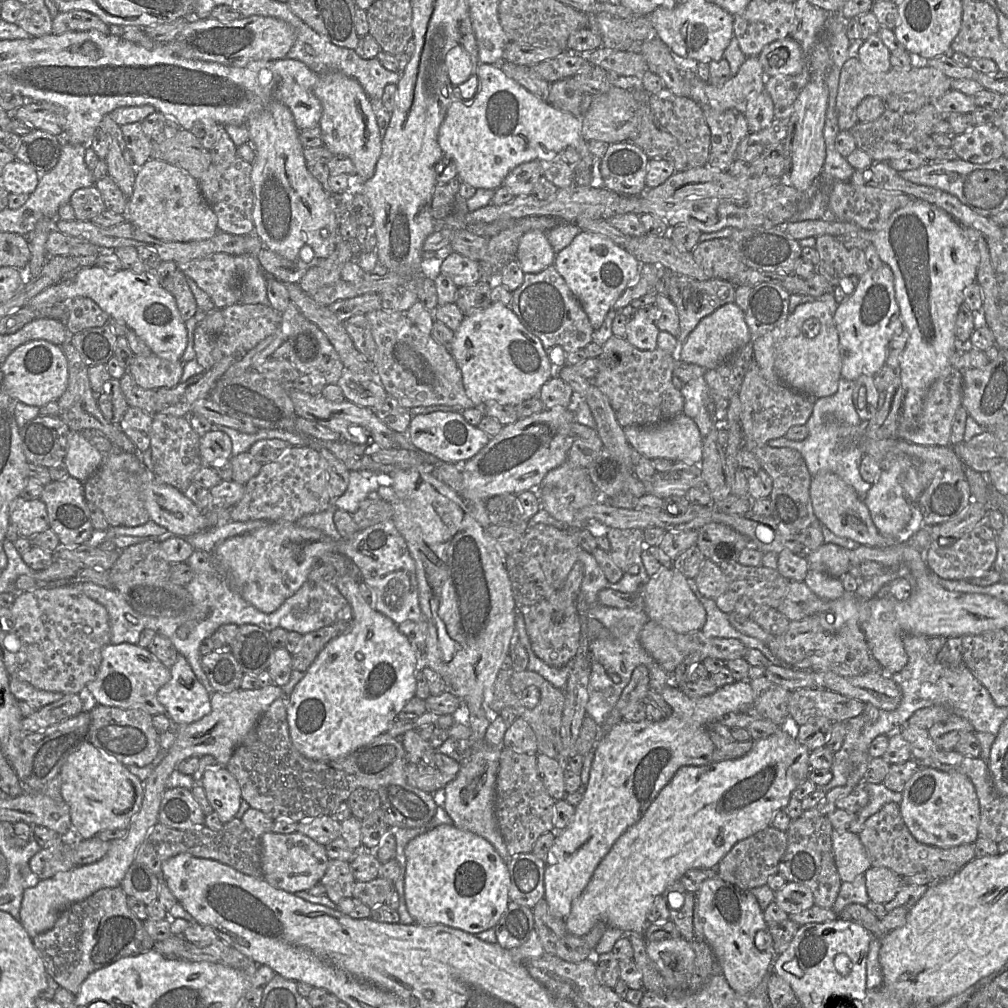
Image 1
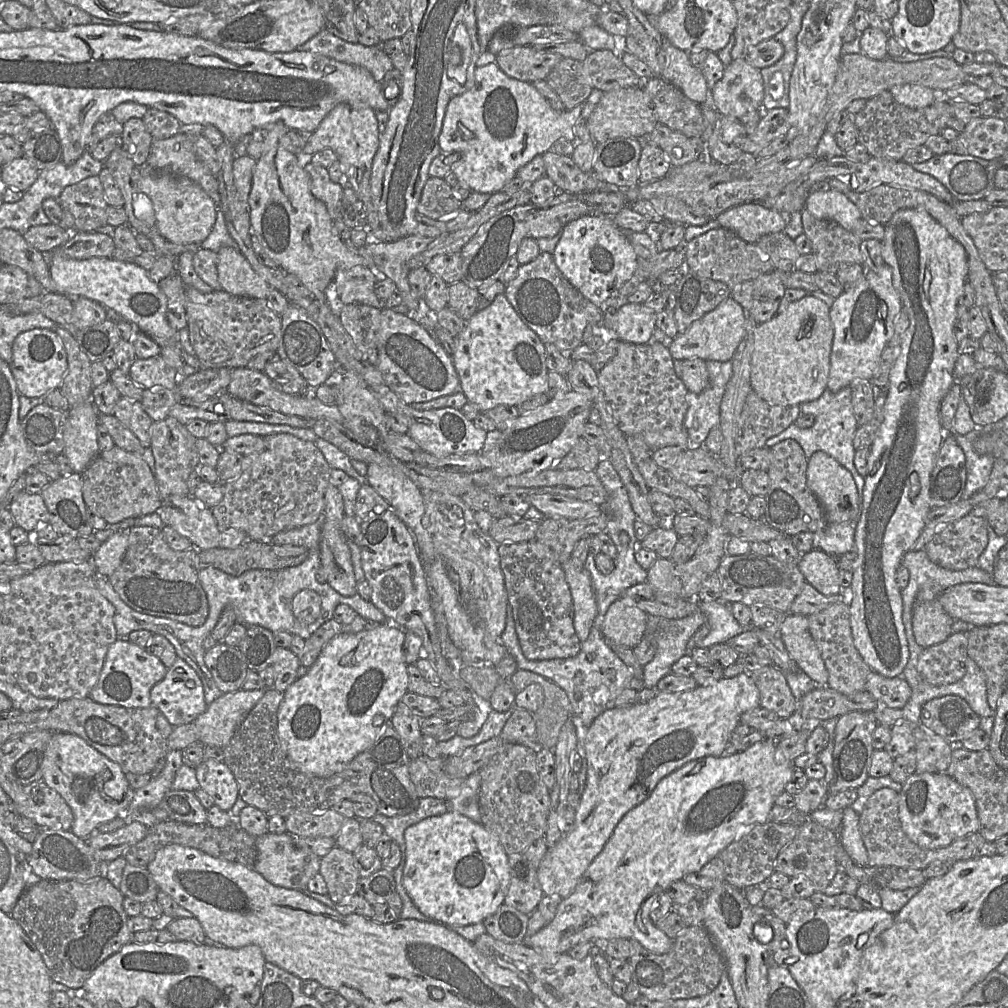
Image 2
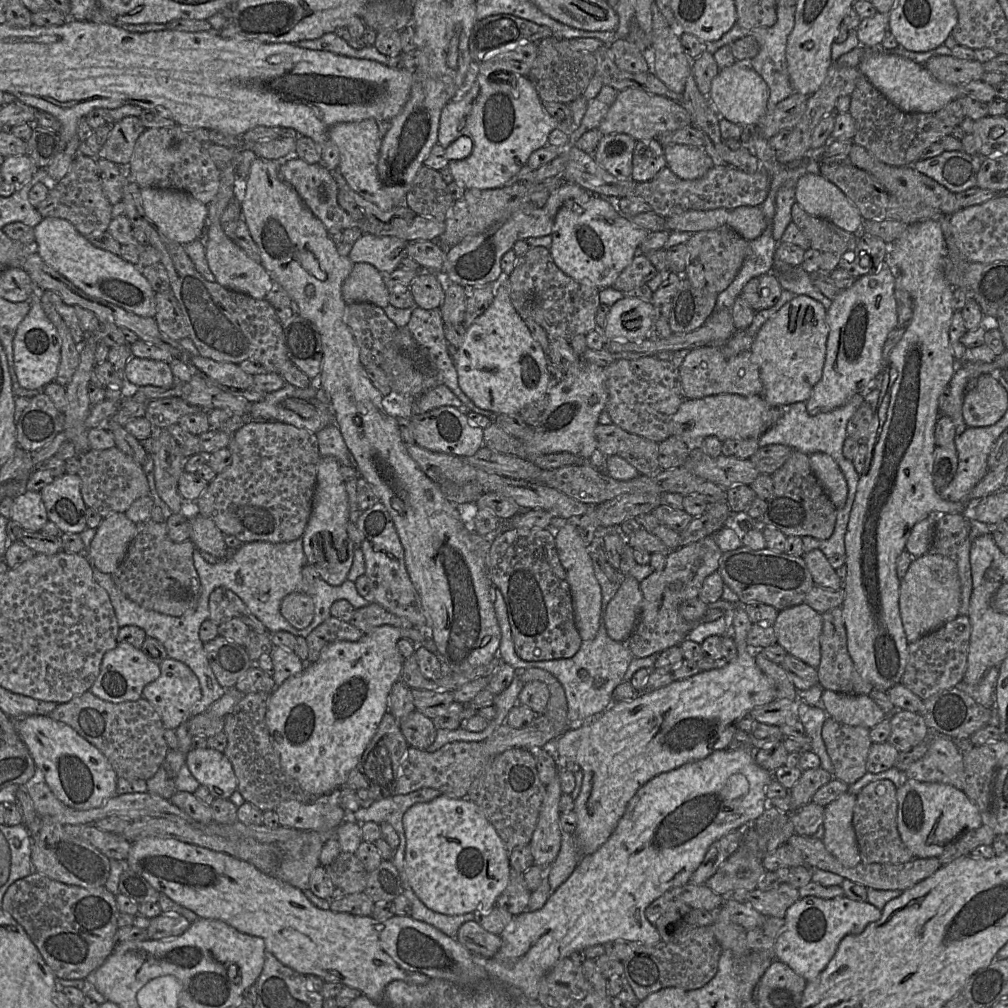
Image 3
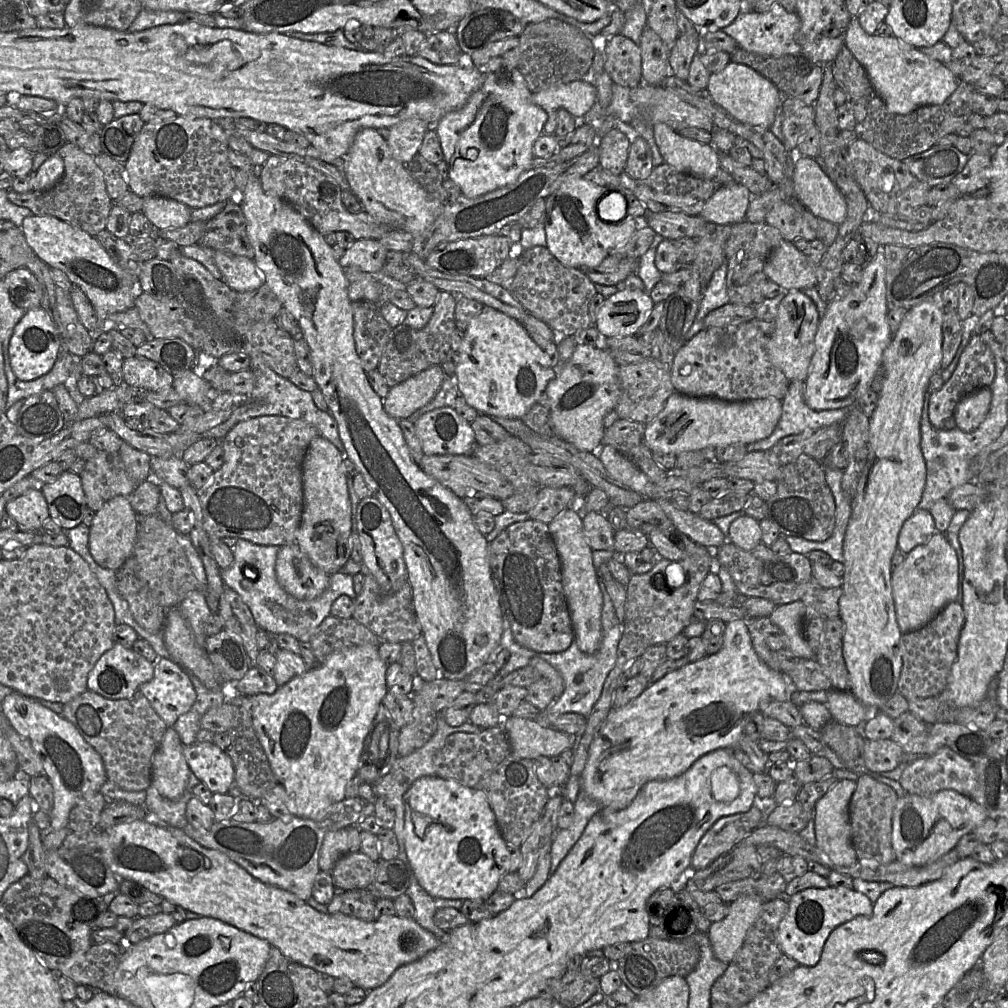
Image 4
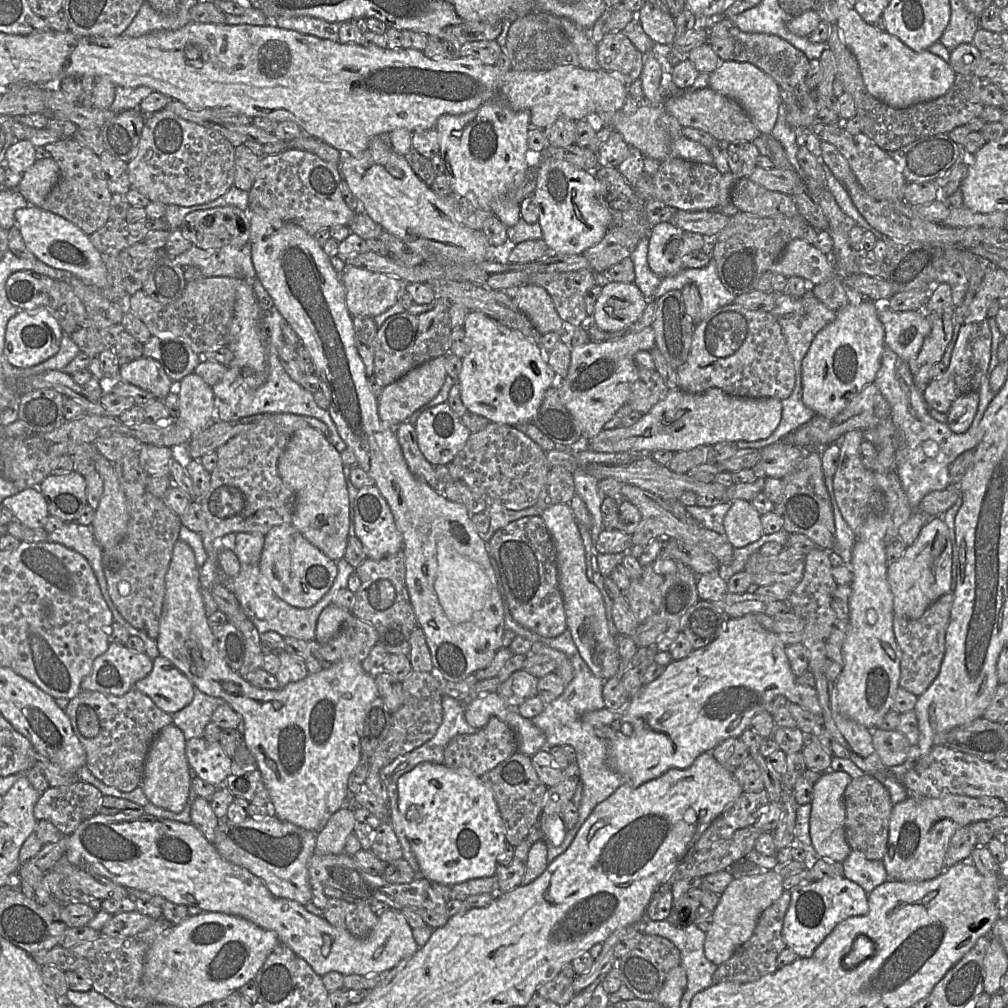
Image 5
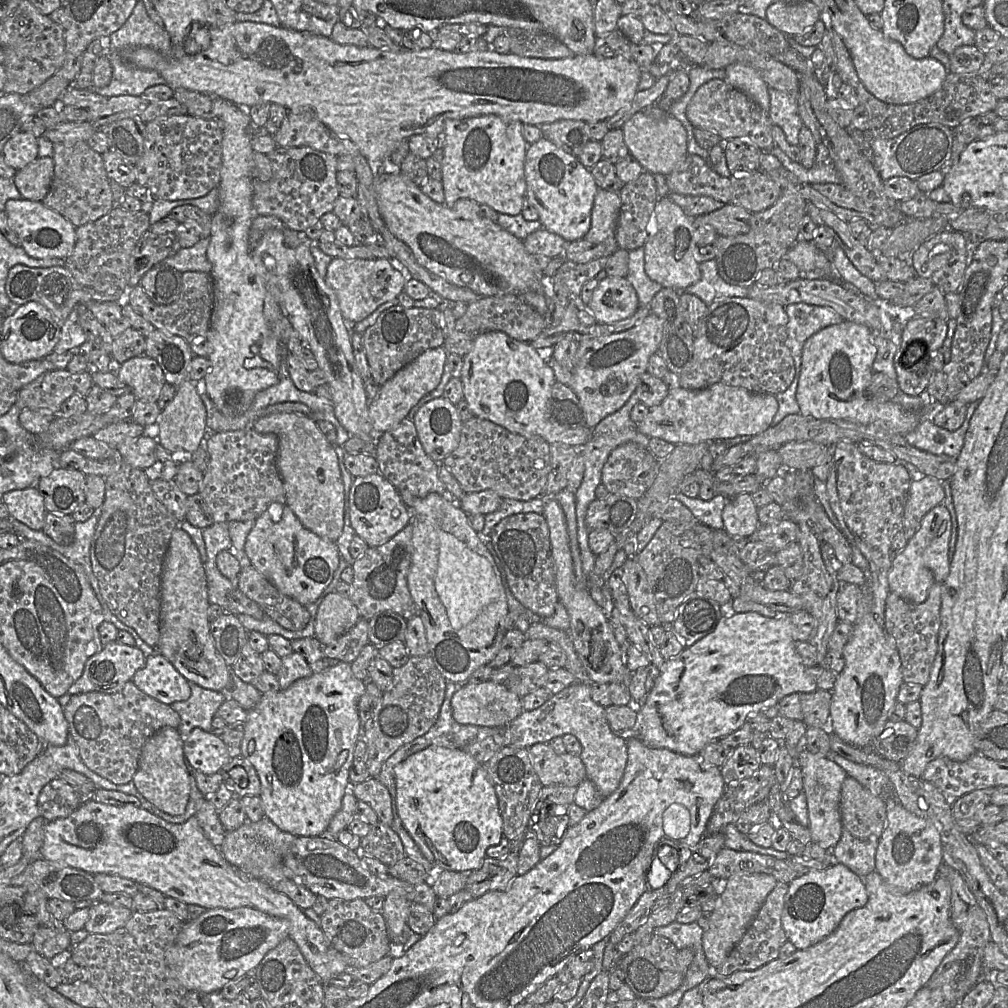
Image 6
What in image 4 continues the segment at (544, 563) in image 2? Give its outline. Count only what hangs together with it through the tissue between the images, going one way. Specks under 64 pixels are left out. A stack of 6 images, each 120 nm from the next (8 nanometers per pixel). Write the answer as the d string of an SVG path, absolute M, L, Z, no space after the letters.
M532 519L511 524L494 541L488 543L488 560L493 582L496 579L500 585L515 640L536 653L558 653L567 650L575 636L563 592L560 558L548 525Z

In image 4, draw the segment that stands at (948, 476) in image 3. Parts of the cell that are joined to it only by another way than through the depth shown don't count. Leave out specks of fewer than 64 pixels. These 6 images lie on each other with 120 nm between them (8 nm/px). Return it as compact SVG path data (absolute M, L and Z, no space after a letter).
M972 335L963 350L953 374L943 386L928 396L928 417L932 426L938 430L945 429L945 423L953 418L958 403L967 395L989 387L995 377L995 363L990 348L981 340L980 335Z

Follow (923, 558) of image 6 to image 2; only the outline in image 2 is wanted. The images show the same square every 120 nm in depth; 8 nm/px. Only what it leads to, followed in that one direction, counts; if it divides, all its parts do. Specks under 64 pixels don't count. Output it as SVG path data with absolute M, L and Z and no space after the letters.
M939 589L920 590L913 609L913 633L916 642L927 648L945 641L952 633L954 619L939 602Z

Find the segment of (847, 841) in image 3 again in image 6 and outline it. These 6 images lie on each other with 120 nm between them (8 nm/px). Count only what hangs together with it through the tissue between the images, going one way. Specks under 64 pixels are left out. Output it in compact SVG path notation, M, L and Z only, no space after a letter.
M804 751L796 761L803 775L803 792L807 797L809 826L812 841L831 851L840 840L842 822L840 813L841 786L846 772L829 757L817 756Z

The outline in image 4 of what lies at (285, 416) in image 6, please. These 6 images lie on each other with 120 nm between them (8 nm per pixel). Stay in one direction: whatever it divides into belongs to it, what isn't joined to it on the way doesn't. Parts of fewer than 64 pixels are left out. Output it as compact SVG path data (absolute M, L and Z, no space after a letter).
M315 437L302 464L304 509L296 543L310 561L329 576L340 571L350 559L352 532L351 499L344 455L328 439Z

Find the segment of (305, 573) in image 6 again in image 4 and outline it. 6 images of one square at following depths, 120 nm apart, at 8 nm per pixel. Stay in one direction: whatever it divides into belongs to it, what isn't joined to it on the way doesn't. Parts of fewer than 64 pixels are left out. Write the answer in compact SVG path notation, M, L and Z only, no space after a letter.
M297 543L279 547L275 573L279 585L299 600L313 600L329 585L329 575L318 569Z

